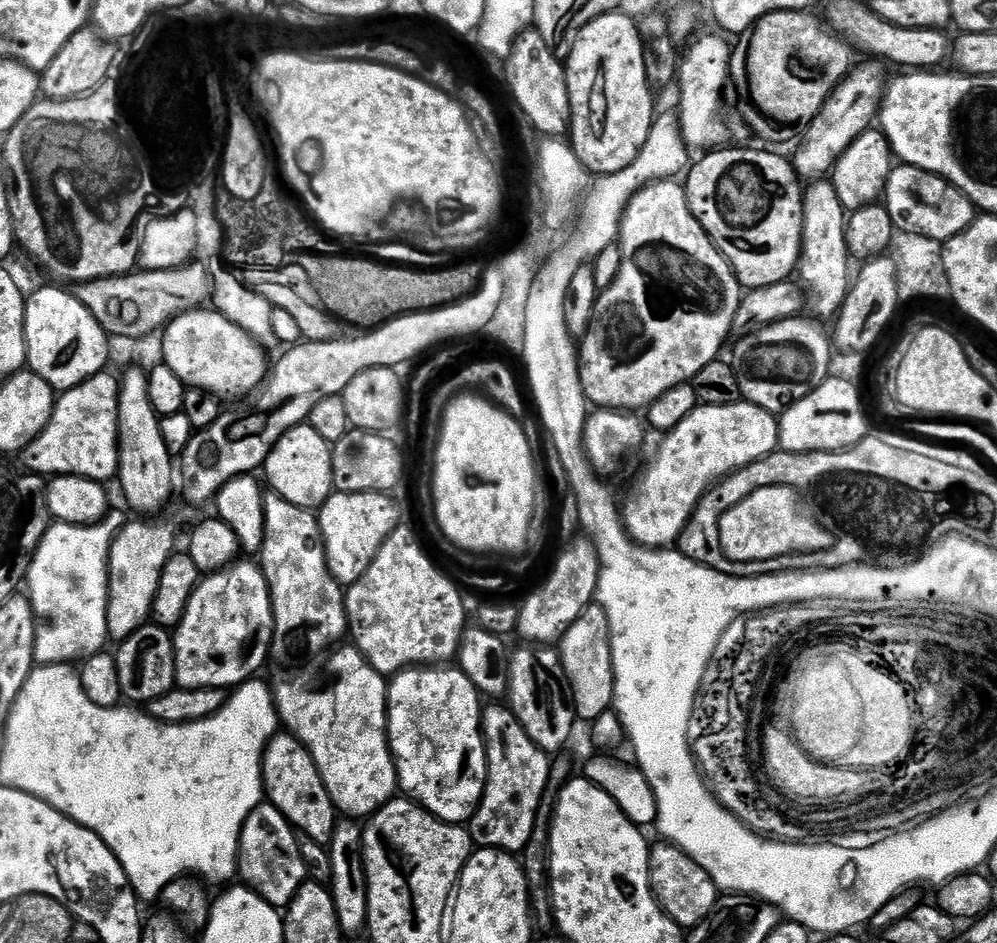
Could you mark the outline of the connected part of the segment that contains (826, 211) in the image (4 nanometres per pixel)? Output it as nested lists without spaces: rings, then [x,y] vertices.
[[[820,178],[804,188],[804,233],[800,247],[798,280],[802,285],[807,307],[812,307],[818,315],[829,318],[839,313],[848,296],[848,290],[854,283],[853,261],[848,254],[845,223],[846,210],[832,183]]]

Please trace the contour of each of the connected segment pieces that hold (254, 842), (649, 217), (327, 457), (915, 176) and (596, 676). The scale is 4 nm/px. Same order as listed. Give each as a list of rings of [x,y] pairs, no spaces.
[[[271,802],[261,803],[244,823],[244,829],[240,833],[239,875],[244,875],[243,883],[247,887],[277,910],[287,909],[309,879],[308,864],[304,861],[299,839],[301,837],[292,823]]]
[[[664,179],[656,180],[646,185],[633,195],[632,201],[628,203],[627,210],[624,211],[618,237],[618,245],[621,250],[621,270],[613,284],[599,293],[592,322],[588,332],[582,337],[582,349],[578,356],[580,381],[584,387],[584,395],[588,397],[593,405],[599,406],[601,409],[647,409],[649,404],[654,403],[662,394],[666,394],[666,390],[692,381],[698,374],[698,370],[702,370],[702,366],[706,366],[721,355],[720,347],[723,346],[724,339],[729,339],[734,314],[740,305],[742,285],[736,279],[734,269],[728,265],[728,259],[716,249],[712,239],[708,237],[706,230],[698,222],[698,218],[694,218],[694,214],[688,205],[688,194],[685,185],[678,183],[675,179]]]
[[[307,422],[290,429],[270,450],[262,469],[268,475],[267,487],[282,494],[286,502],[294,502],[299,508],[318,510],[328,501],[332,486],[332,445],[321,438]]]
[[[905,164],[893,167],[889,174],[884,205],[897,231],[921,234],[941,242],[964,232],[976,219],[976,207],[964,192],[932,172]]]
[[[600,603],[589,604],[587,610],[564,631],[564,637],[558,641],[558,651],[562,658],[562,666],[570,678],[577,717],[581,721],[591,722],[609,712],[616,698],[616,679],[610,622],[606,618],[606,610]]]

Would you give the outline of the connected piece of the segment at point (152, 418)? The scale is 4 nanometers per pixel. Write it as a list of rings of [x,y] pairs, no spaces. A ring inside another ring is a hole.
[[[128,366],[119,377],[120,397],[118,398],[118,434],[120,435],[120,471],[118,485],[124,491],[128,504],[137,508],[140,514],[156,514],[172,496],[172,464],[174,458],[166,450],[162,439],[160,415],[150,402],[148,372],[145,369]]]

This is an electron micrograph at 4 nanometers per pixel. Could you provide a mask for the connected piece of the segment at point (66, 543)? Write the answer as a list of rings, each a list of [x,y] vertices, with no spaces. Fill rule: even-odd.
[[[109,511],[96,524],[53,523],[28,567],[26,595],[36,616],[35,663],[70,664],[105,651],[108,634],[108,555],[126,517]]]

